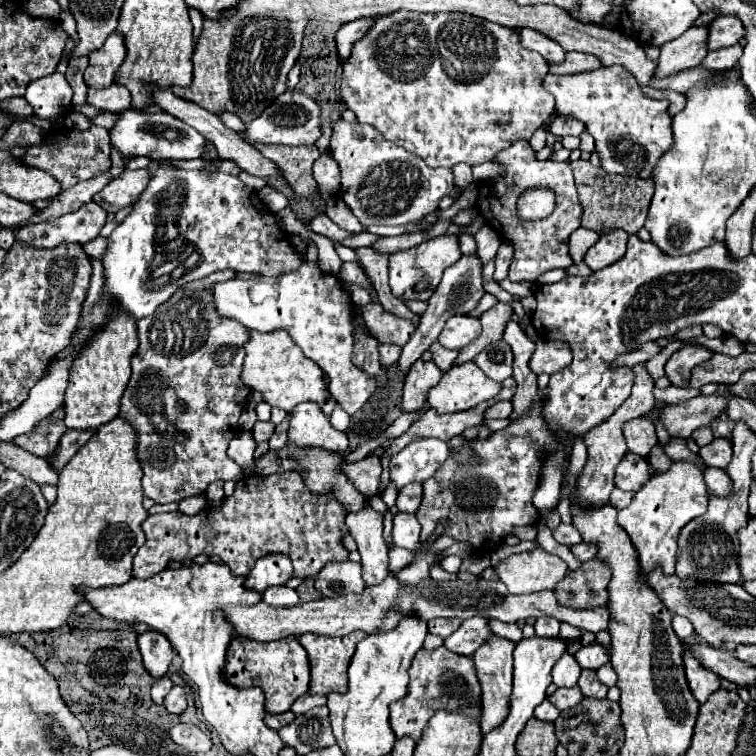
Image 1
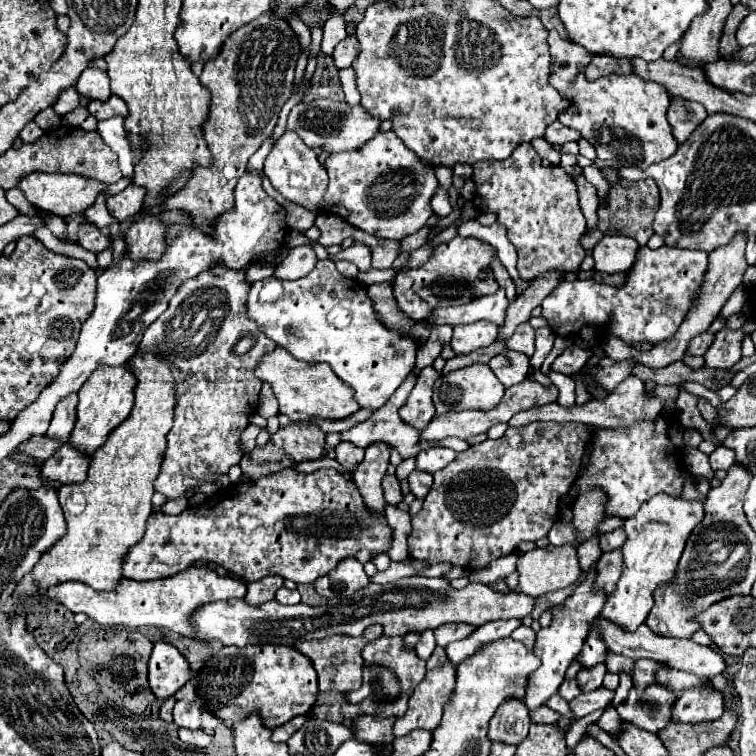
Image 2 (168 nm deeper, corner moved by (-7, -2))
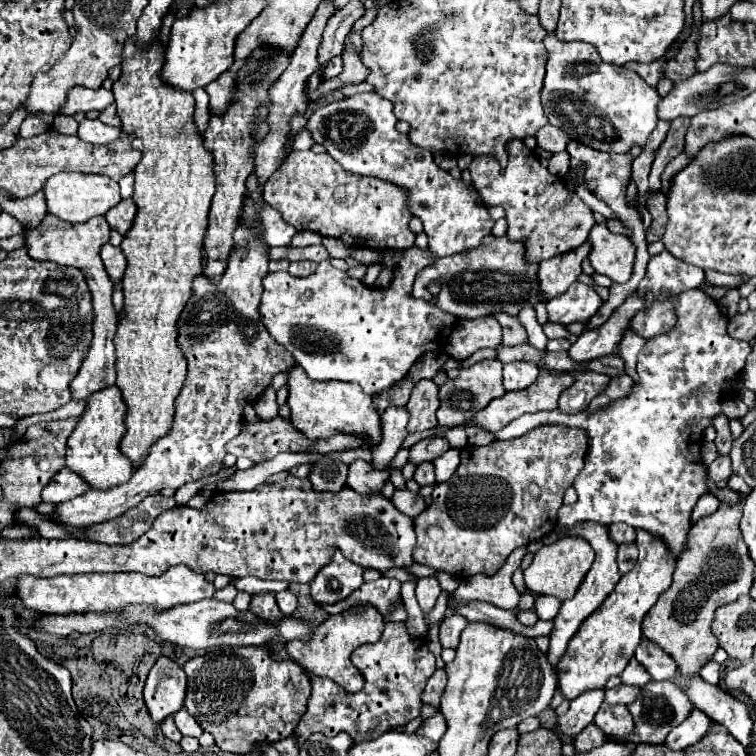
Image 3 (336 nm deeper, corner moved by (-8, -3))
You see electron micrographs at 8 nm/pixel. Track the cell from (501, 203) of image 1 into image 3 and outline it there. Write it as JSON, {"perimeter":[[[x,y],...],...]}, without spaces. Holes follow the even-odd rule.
{"perimeter":[[[523,140],[509,142],[509,164],[505,168],[493,156],[475,156],[469,164],[475,190],[481,194],[483,204],[497,204],[505,210],[507,238],[525,244],[525,258],[529,262],[543,262],[559,254],[579,248],[595,224],[593,212],[567,190],[565,180],[543,168],[533,150]]]}

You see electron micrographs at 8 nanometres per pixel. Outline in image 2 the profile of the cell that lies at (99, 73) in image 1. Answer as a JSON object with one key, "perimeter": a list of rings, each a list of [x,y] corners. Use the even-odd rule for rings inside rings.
{"perimeter":[[[86,69],[82,71],[78,83],[76,83],[76,91],[80,97],[86,99],[96,99],[96,101],[106,101],[110,97],[110,79],[106,75],[106,71],[100,69]]]}

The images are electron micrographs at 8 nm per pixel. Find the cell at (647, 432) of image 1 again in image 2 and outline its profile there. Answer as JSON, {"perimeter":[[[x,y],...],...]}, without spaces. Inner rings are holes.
{"perimeter":[[[628,377],[624,379],[616,389],[614,393],[610,393],[608,397],[604,399],[590,399],[588,403],[584,405],[572,405],[572,407],[562,407],[558,403],[552,403],[552,405],[544,405],[544,407],[534,407],[534,409],[528,409],[528,411],[522,411],[520,415],[514,415],[512,421],[508,425],[514,425],[514,427],[524,427],[526,423],[532,423],[532,421],[574,421],[574,423],[584,423],[588,427],[626,427],[628,423],[636,423],[638,419],[656,419],[656,415],[662,413],[662,401],[658,397],[646,397],[646,391],[644,391],[644,383],[638,379],[638,377]]]}

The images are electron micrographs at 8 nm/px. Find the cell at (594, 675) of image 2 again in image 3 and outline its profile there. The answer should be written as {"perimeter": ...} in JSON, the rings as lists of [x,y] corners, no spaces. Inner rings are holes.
{"perimeter":[[[589,690],[577,696],[565,716],[559,718],[559,730],[567,736],[577,736],[587,724],[593,722],[597,708],[603,704],[605,690]]]}

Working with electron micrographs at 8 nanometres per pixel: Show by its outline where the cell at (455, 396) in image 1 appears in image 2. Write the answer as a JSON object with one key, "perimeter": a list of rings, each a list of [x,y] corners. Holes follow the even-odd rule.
{"perimeter":[[[474,363],[468,365],[464,369],[452,371],[448,375],[442,375],[436,385],[434,385],[434,407],[436,407],[436,415],[444,415],[450,409],[452,411],[464,411],[464,409],[492,409],[500,403],[504,395],[504,385],[496,379],[496,375],[492,373],[492,369],[486,363]]]}

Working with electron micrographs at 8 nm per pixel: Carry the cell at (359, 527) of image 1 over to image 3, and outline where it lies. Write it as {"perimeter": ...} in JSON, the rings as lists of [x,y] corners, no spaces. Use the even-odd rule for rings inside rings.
{"perimeter":[[[389,406],[383,416],[381,416],[381,422],[383,422],[383,428],[381,428],[381,442],[377,446],[371,448],[371,466],[375,470],[387,470],[393,456],[397,454],[397,450],[401,448],[403,440],[407,438],[407,420],[409,420],[409,414],[405,408],[397,408],[397,406]]]}

